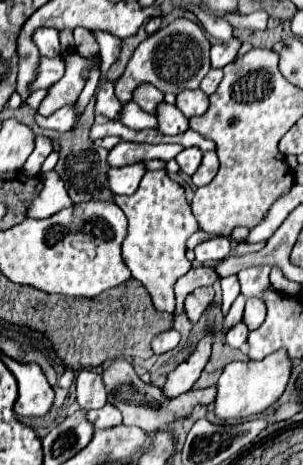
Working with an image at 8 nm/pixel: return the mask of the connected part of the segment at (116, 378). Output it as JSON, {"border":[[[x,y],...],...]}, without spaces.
{"border":[[[119,358],[115,360],[109,368],[103,370],[103,380],[107,386],[107,394],[109,394],[109,402],[115,404],[121,412],[123,412],[123,422],[127,426],[139,426],[147,432],[157,432],[163,430],[163,426],[173,424],[177,420],[189,418],[191,410],[195,404],[209,404],[215,400],[215,386],[209,386],[205,390],[187,390],[187,394],[179,394],[177,398],[165,398],[165,394],[161,394],[159,386],[153,386],[151,382],[143,382],[137,372],[133,370],[133,366]]]}

